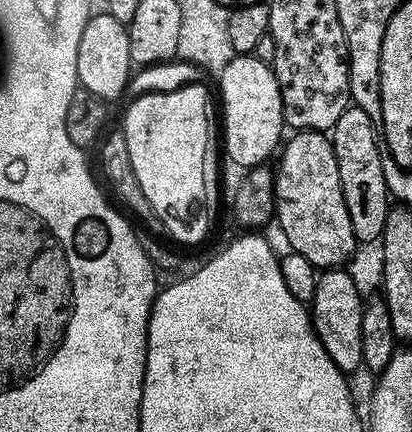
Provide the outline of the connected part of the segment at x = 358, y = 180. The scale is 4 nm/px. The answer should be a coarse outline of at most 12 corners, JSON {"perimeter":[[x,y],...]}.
{"perimeter":[[362,108],[330,137],[350,228],[378,240],[390,209],[386,158]]}

